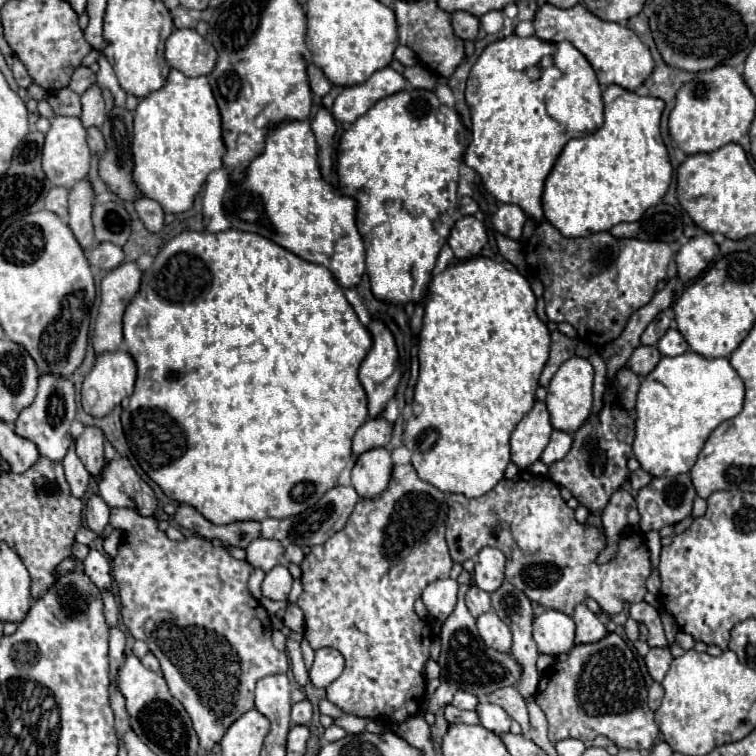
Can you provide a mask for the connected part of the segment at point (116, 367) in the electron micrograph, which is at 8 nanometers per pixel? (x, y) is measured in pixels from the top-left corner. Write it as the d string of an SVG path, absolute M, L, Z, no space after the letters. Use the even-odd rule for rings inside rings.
M115 351L97 357L95 367L83 381L81 405L93 417L109 415L125 397L133 395L137 367L129 353ZM85 393L97 393L93 401Z

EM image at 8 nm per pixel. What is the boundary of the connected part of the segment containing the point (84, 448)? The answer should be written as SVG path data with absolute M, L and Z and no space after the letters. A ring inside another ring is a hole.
M85 427L85 431L77 437L77 455L81 457L91 477L97 477L103 469L103 463L105 463L103 443L105 443L103 431L97 427Z

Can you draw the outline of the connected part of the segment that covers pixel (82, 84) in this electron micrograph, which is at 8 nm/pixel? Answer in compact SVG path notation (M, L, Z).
M79 67L75 73L73 73L73 77L71 77L71 89L75 91L75 93L79 93L79 95L83 95L91 85L95 85L97 83L97 75L89 69L89 67Z

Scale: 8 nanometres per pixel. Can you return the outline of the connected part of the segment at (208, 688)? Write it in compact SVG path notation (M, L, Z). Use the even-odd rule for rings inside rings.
M113 507L111 509L111 521L109 521L111 529L119 529L121 531L121 545L119 545L119 555L113 559L113 579L119 587L119 599L121 599L121 619L125 623L125 627L131 631L131 635L135 639L141 639L141 641L149 641L147 647L149 651L159 659L161 663L161 671L163 671L163 677L169 685L169 691L185 705L191 721L193 721L193 727L199 735L199 745L201 745L201 753L209 753L211 747L215 743L219 743L219 739L223 737L225 729L237 719L241 717L241 713L253 709L253 689L255 689L255 683L265 677L265 675L273 675L273 673L285 673L289 669L289 659L283 651L277 651L271 643L271 621L269 621L269 615L267 611L259 605L259 601L251 595L249 587L247 587L247 581L249 581L249 575L253 573L253 565L249 565L247 561L239 561L235 557L231 557L223 547L215 547L211 541L207 539L201 539L201 537L189 537L185 541L171 541L163 531L159 531L159 521L155 517L143 517L141 513L137 513L137 509L133 507Z

